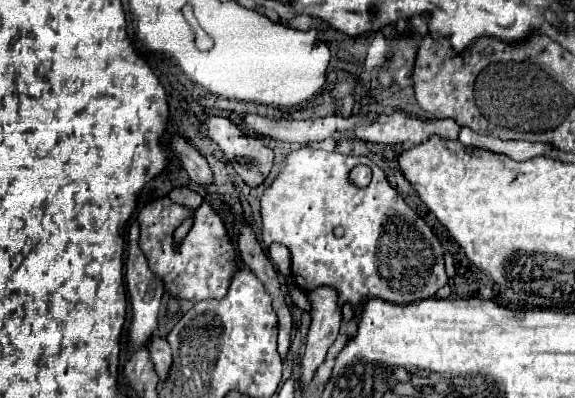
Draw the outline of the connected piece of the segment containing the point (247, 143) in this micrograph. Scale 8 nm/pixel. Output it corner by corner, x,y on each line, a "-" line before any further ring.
208,118
208,136
220,146
236,174
248,186
260,186
274,166
274,152
260,138
246,136
228,118

